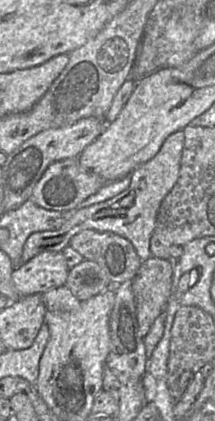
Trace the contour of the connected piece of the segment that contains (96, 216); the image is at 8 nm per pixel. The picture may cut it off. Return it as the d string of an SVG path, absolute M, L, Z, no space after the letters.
M183 129L170 134L153 158L131 172L131 182L126 190L104 202L76 208L67 213L64 224L57 230L37 232L29 236L18 265L27 263L32 257L45 251L63 251L74 235L86 229L112 232L126 238L132 243L142 261L152 256L150 238L155 228L160 204L179 179L184 141Z

